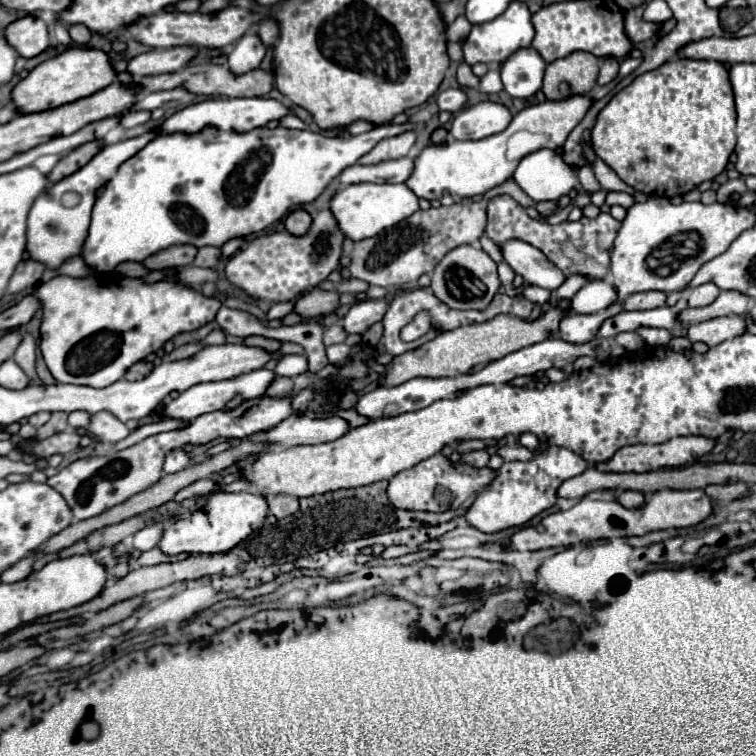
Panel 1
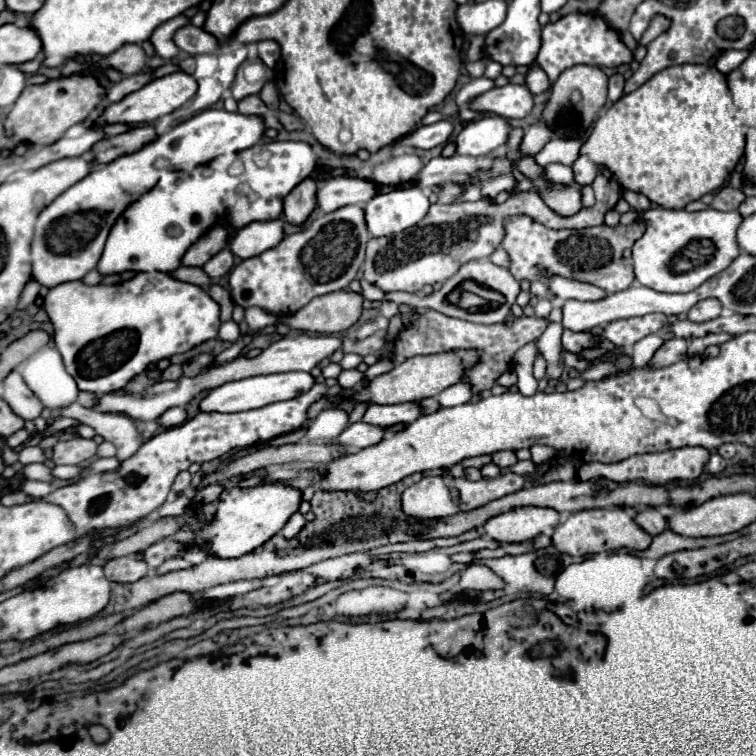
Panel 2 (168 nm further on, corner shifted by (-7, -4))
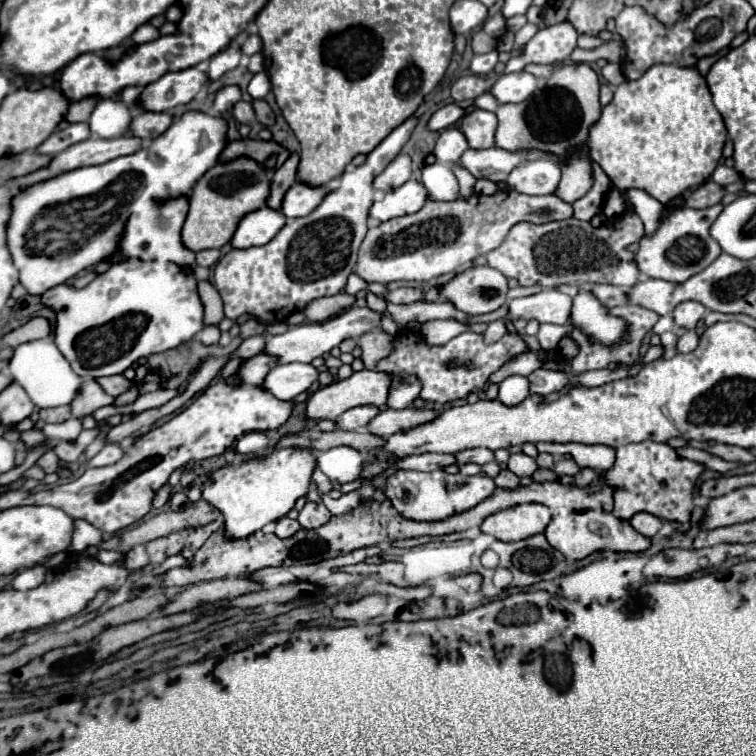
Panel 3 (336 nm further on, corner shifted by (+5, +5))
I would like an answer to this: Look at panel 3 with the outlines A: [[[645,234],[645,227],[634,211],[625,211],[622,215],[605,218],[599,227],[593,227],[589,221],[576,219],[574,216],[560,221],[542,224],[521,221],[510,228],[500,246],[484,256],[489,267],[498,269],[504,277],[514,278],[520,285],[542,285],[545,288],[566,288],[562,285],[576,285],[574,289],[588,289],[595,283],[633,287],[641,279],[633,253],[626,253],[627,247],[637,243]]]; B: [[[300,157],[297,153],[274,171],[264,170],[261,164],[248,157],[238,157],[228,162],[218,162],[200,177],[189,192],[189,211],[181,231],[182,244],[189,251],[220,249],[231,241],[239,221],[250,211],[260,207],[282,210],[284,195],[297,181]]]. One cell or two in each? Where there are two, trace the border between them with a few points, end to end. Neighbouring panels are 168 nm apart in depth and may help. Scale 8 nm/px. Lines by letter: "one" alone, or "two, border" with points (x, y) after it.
A: one
B: two, border (272, 171), (266, 200), (267, 205)

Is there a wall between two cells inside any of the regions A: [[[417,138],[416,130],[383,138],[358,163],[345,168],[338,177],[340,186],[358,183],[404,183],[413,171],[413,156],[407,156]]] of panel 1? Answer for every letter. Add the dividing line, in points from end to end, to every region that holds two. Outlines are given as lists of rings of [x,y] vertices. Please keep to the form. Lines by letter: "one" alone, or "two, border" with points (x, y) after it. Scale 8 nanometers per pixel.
A: two, border (406, 156), (384, 159), (376, 163), (358, 163)

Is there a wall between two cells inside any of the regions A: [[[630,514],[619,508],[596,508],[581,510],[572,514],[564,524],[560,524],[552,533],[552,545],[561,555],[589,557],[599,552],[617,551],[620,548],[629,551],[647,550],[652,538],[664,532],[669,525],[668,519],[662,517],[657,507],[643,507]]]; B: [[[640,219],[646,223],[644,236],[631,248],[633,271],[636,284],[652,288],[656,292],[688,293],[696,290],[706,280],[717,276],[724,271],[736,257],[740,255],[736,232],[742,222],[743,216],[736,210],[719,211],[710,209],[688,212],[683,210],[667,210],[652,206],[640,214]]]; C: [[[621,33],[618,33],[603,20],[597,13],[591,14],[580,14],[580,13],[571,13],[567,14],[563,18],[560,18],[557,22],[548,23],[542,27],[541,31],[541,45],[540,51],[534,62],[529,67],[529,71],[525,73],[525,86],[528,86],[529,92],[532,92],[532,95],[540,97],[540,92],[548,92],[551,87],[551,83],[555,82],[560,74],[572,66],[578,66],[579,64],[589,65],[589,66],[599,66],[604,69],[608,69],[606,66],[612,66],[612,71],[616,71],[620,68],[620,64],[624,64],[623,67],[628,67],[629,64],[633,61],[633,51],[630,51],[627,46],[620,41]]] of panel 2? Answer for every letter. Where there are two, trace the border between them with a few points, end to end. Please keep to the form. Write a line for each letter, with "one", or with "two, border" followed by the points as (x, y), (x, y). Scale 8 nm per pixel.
A: two, border (633, 516), (632, 518), (651, 538)
B: one
C: two, border (530, 66), (537, 65), (551, 82)

